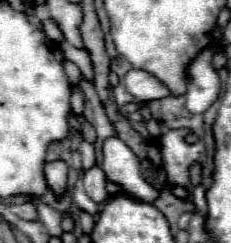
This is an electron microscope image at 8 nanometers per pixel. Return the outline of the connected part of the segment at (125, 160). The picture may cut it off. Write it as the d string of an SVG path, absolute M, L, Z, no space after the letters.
M108 137L102 145L102 171L108 181L122 185L132 199L152 203L158 197L158 191L142 179L140 161L132 157L132 149L118 137Z

